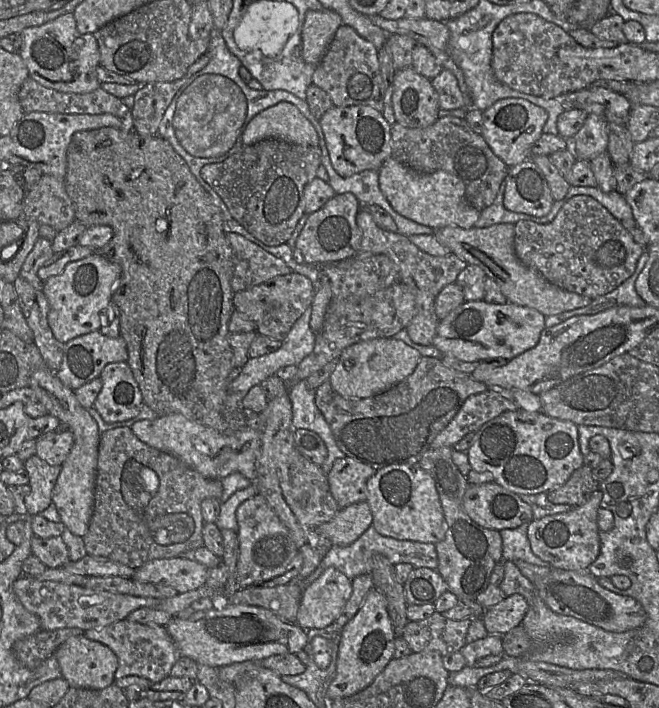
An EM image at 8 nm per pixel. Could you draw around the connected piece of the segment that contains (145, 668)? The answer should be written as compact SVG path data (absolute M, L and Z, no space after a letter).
M121 620L116 623L85 631L85 637L108 646L117 655L119 666L115 678L126 676L140 676L152 683L157 683L170 676L170 671L181 657L168 631L163 626L141 624L130 620Z

